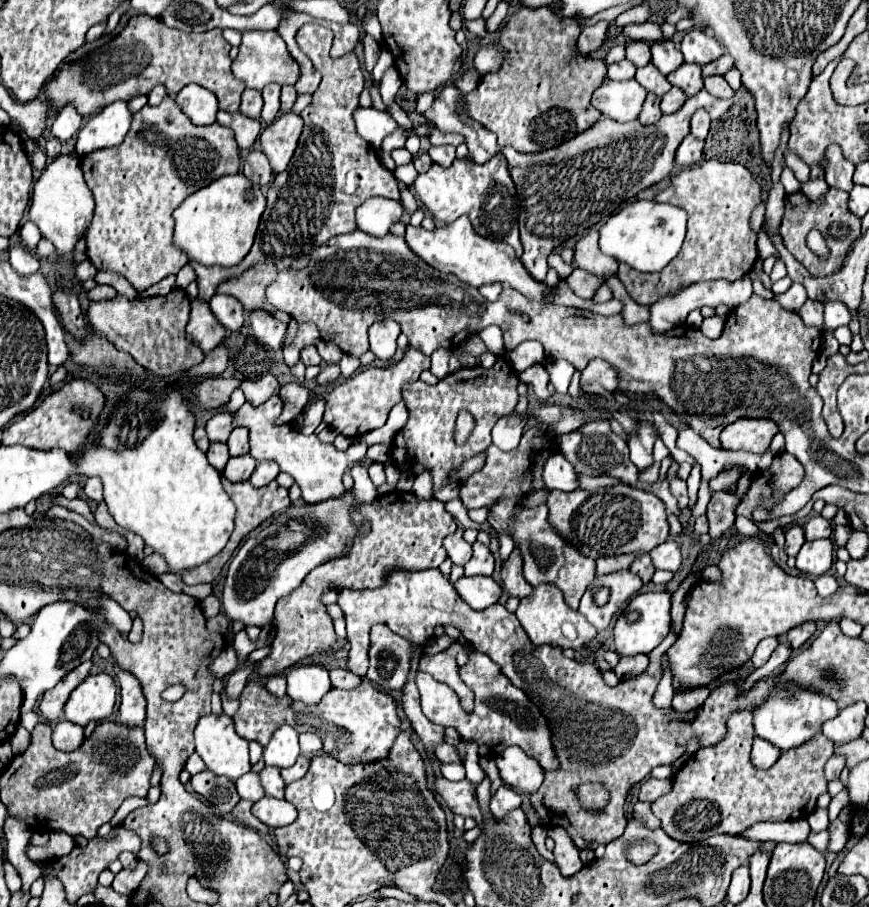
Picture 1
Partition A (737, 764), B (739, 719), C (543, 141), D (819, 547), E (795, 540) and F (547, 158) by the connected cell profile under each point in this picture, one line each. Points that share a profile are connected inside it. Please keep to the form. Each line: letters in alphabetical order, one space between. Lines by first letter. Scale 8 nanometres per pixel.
A B
C
D
E
F

